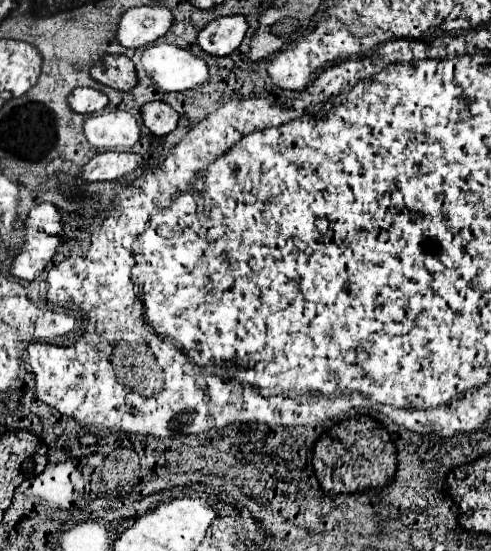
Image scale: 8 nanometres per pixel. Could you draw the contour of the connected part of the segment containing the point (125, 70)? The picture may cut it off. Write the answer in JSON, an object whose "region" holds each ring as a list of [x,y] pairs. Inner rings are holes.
{"region":[[[106,55],[92,63],[90,77],[106,87],[130,91],[136,85],[134,63],[126,55]]]}

